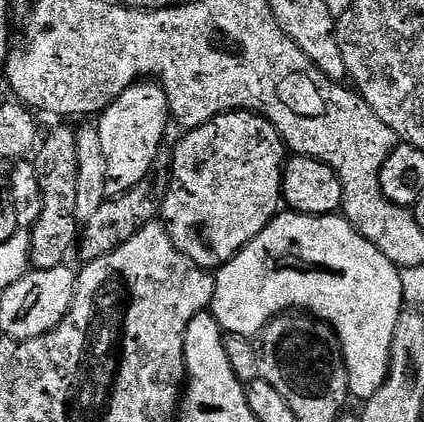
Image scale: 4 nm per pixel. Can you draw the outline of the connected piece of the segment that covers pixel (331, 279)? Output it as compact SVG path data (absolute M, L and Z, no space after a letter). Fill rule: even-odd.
M286 210L274 217L273 222L267 226L260 235L250 244L246 244L239 252L234 253L234 257L227 264L217 269L216 279L214 282L214 302L212 305L212 314L218 319L218 324L222 327L223 333L231 336L245 336L247 338L257 337L262 328L269 320L289 313L291 310L301 310L303 313L309 314L315 320L327 324L330 331L336 337L337 347L342 354L342 362L346 365L346 383L350 385L350 396L358 399L358 402L365 402L370 396L376 394L385 382L386 372L389 370L390 347L392 346L393 330L399 320L400 309L402 304L402 292L404 293L404 285L402 283L402 273L394 263L388 258L384 258L384 254L380 254L380 250L376 250L376 246L372 246L372 242L368 242L358 231L351 226L350 221L341 214L331 214L324 216L307 216L299 212Z

